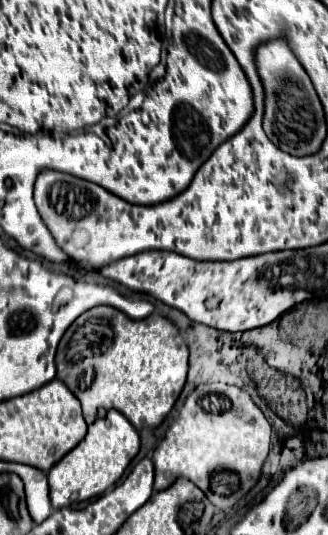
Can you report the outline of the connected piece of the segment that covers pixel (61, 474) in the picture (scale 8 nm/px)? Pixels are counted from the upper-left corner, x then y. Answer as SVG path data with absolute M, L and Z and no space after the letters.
M109 410L107 416L95 420L89 426L87 436L69 454L65 454L61 462L57 462L49 470L47 476L53 508L69 506L71 502L89 500L107 492L123 476L123 472L127 470L129 462L135 458L137 452L139 452L137 430L133 428L133 424L129 424L129 420L125 420L125 416L121 416L121 412Z

